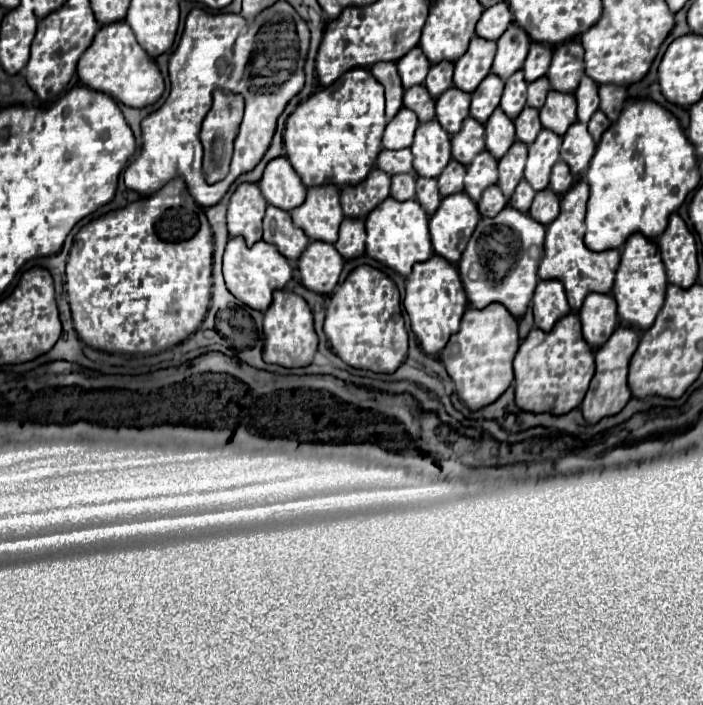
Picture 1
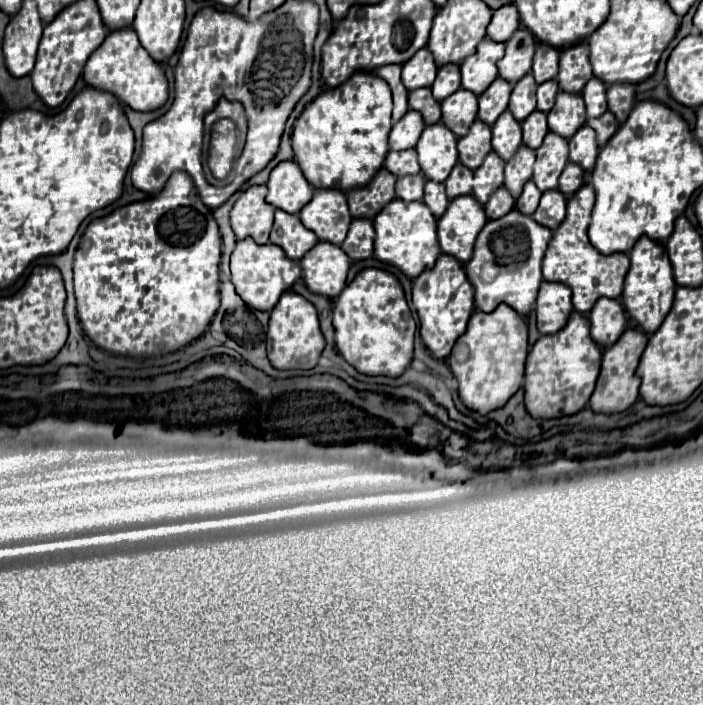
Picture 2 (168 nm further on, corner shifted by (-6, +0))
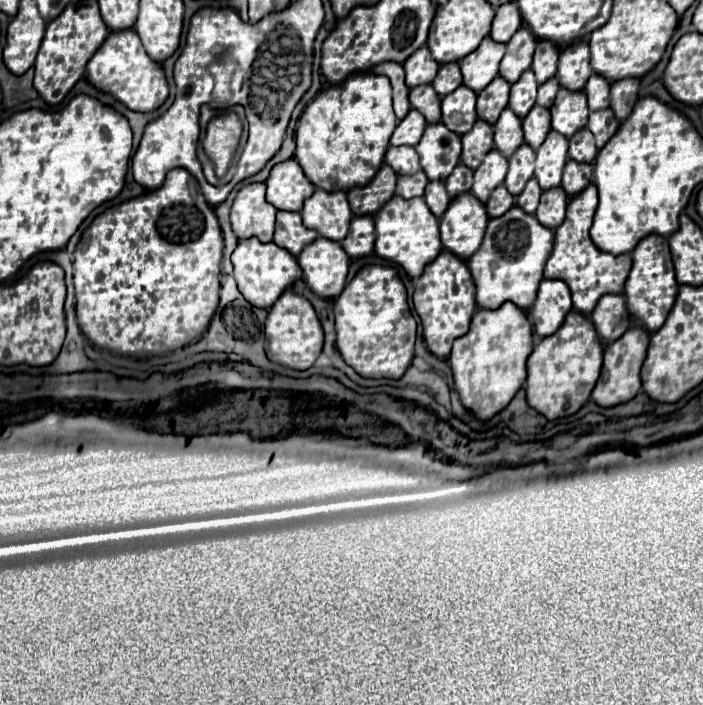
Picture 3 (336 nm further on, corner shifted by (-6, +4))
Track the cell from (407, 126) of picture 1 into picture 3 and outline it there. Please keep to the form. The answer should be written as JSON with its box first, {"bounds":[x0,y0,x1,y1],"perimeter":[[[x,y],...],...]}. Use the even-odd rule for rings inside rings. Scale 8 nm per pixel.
{"bounds":[390,109,426,145],"perimeter":[[[410,109],[410,113],[398,123],[394,129],[394,135],[390,139],[390,145],[416,145],[426,129],[426,119],[416,109]]]}

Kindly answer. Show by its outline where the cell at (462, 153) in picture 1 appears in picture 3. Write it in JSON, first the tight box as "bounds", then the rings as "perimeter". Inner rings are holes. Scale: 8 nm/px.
{"bounds":[460,119,494,169],"perimeter":[[[478,119],[476,125],[462,135],[462,157],[460,161],[464,165],[468,165],[470,169],[476,169],[484,155],[494,147],[494,141],[492,141],[492,125]]]}

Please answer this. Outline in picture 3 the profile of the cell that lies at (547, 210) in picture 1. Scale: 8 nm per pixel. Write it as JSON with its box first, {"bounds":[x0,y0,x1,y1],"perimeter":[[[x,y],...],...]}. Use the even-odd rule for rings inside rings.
{"bounds":[536,187,568,229],"perimeter":[[[562,187],[548,189],[540,197],[540,205],[536,211],[536,219],[550,229],[556,229],[566,215],[566,205],[568,205],[568,195],[564,193]]]}

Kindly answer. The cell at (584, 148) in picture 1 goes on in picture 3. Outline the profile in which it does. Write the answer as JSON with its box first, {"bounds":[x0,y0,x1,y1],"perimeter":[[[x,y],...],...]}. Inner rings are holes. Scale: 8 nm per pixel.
{"bounds":[568,127,598,163],"perimeter":[[[584,127],[578,133],[574,133],[570,137],[570,151],[568,151],[570,159],[574,161],[584,161],[584,163],[594,163],[598,149],[594,145],[594,137],[592,133]]]}

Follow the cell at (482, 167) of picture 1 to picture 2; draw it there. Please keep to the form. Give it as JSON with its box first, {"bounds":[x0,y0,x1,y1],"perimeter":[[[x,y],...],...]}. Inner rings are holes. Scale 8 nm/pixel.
{"bounds":[474,151,504,205],"perimeter":[[[492,151],[474,171],[474,197],[484,205],[488,197],[504,183],[504,161]]]}

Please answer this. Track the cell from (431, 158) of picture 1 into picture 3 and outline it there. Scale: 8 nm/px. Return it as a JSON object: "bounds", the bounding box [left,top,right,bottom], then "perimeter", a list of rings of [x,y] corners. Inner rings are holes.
{"bounds":[416,123,460,181],"perimeter":[[[444,123],[428,125],[416,151],[428,179],[444,181],[460,161],[460,135],[452,133]]]}

